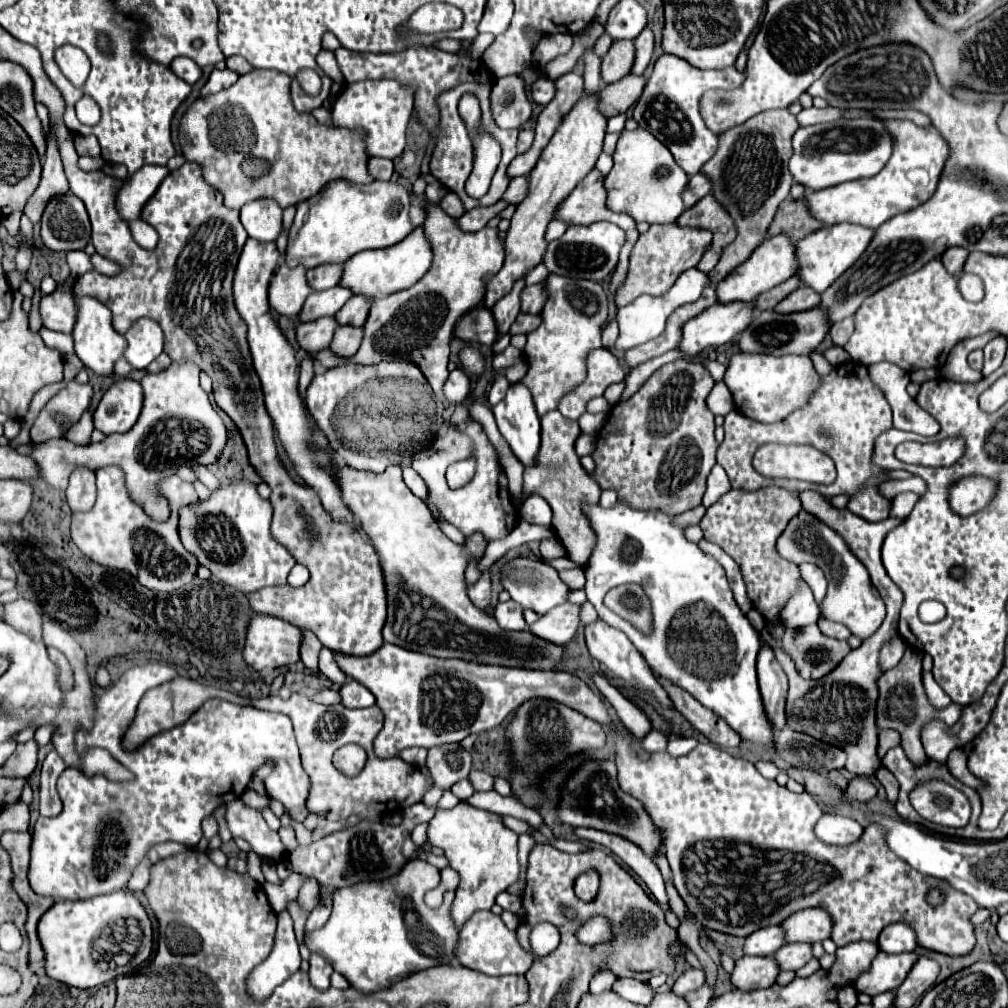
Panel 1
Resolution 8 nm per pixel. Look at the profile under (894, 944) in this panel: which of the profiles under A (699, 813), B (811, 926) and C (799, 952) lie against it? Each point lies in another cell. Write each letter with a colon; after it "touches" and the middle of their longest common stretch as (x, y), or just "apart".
A: touches (902, 923)
B: apart
C: apart

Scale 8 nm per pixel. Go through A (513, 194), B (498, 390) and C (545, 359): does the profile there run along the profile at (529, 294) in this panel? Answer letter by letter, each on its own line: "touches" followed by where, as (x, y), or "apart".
A: apart
B: apart
C: touches (545, 299)

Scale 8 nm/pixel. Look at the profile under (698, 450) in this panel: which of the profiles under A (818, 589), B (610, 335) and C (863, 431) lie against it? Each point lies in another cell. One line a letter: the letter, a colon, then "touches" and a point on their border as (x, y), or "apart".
A: apart
B: apart
C: touches (716, 452)

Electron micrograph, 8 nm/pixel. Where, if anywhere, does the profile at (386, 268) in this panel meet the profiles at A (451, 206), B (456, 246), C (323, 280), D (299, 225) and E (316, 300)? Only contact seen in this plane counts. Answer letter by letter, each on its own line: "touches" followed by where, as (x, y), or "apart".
A: apart
B: touches (421, 277)
C: touches (341, 275)
D: touches (378, 248)
E: touches (346, 287)

